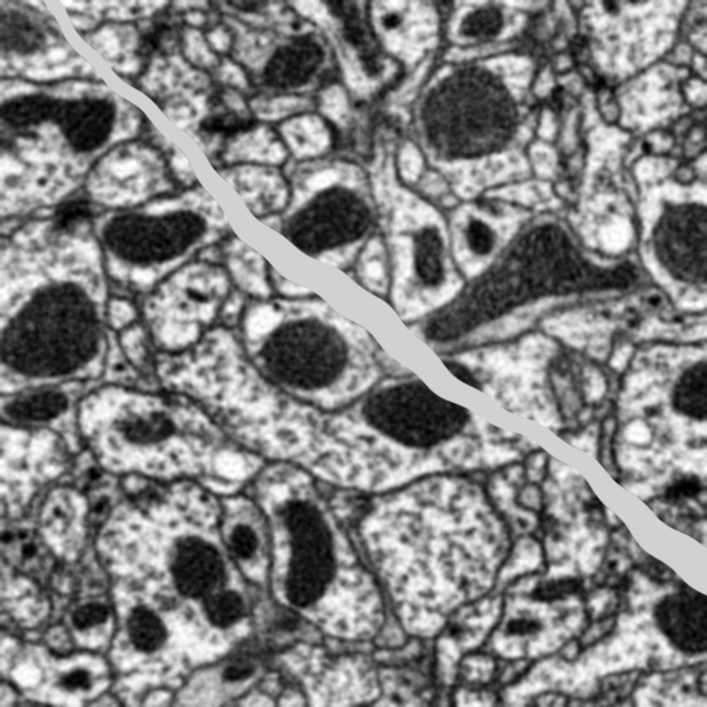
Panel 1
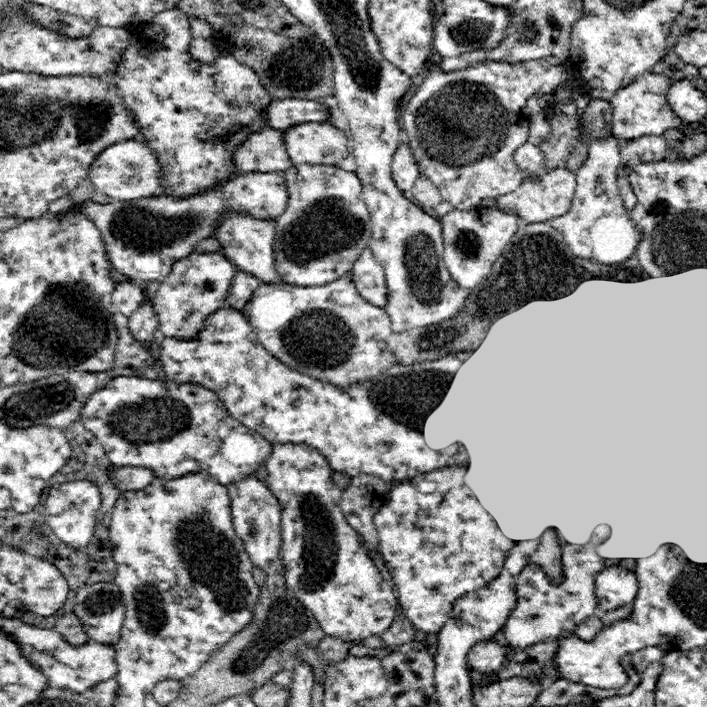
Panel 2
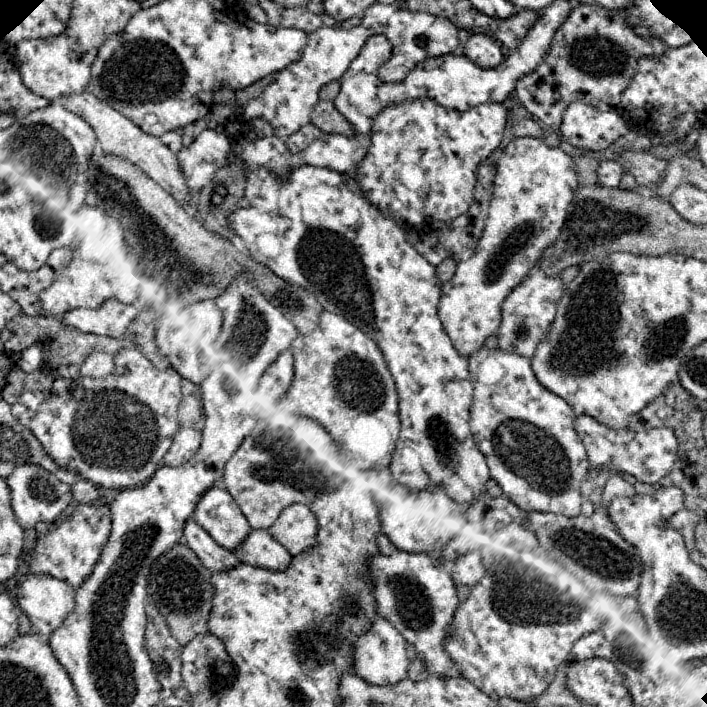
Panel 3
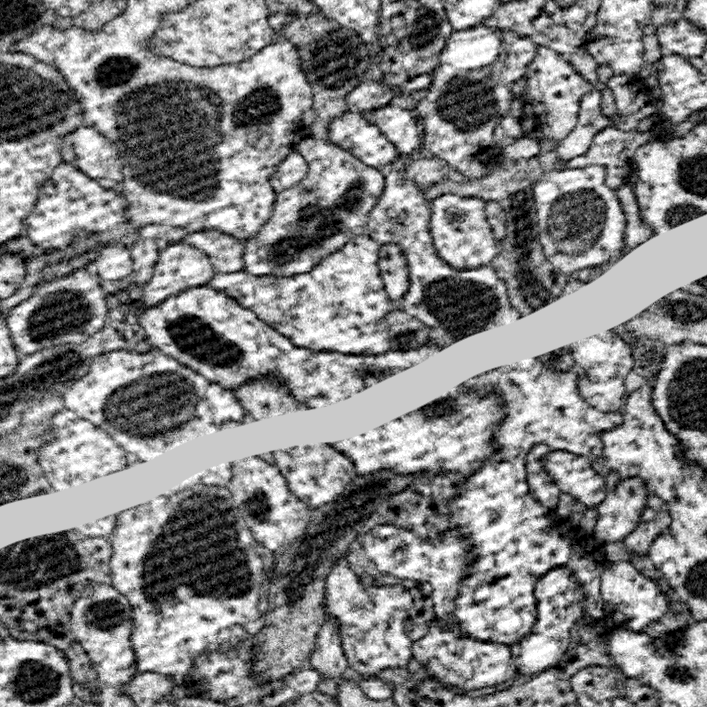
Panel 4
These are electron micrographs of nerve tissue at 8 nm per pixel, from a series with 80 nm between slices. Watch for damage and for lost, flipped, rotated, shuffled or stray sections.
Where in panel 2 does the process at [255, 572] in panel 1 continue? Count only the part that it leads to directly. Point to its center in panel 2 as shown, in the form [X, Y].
[257, 515]

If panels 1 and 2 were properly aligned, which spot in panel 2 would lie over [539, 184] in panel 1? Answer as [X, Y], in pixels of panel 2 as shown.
[531, 193]

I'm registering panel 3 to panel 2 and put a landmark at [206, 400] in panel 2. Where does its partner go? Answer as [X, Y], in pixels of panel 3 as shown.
[480, 427]

